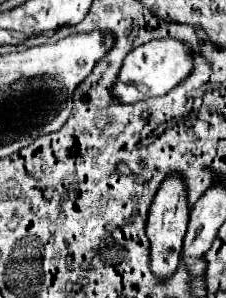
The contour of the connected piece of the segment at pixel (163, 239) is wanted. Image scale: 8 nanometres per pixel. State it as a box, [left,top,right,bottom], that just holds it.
[147,176,189,280]

